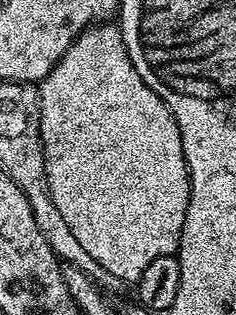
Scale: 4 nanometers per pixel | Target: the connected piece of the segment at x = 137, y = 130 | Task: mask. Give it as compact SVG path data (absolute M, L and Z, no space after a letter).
M95 23L83 29L82 34L70 44L66 54L52 67L50 74L37 86L37 91L39 135L43 159L46 161L45 182L60 215L64 215L68 227L77 232L80 247L84 247L96 263L102 265L109 274L115 274L122 283L137 283L144 267L148 267L152 259L177 254L184 227L184 215L188 211L190 171L186 167L176 119L170 114L170 109L165 101L160 99L160 95L156 95L156 91L149 89L144 79L140 79L136 67L132 67L126 44L122 42L121 32L115 26L113 29L110 23Z

